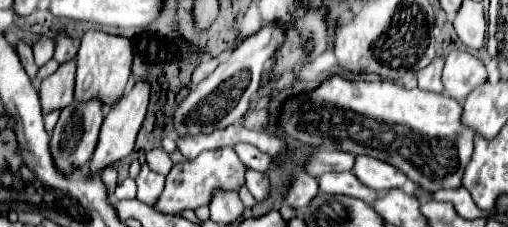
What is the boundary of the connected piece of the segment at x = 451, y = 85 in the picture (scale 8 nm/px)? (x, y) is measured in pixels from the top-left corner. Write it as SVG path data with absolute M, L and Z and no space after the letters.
M456 50L446 58L442 82L450 98L464 102L464 98L472 90L482 86L486 80L488 80L488 72L484 64L478 58L474 58L470 52Z

